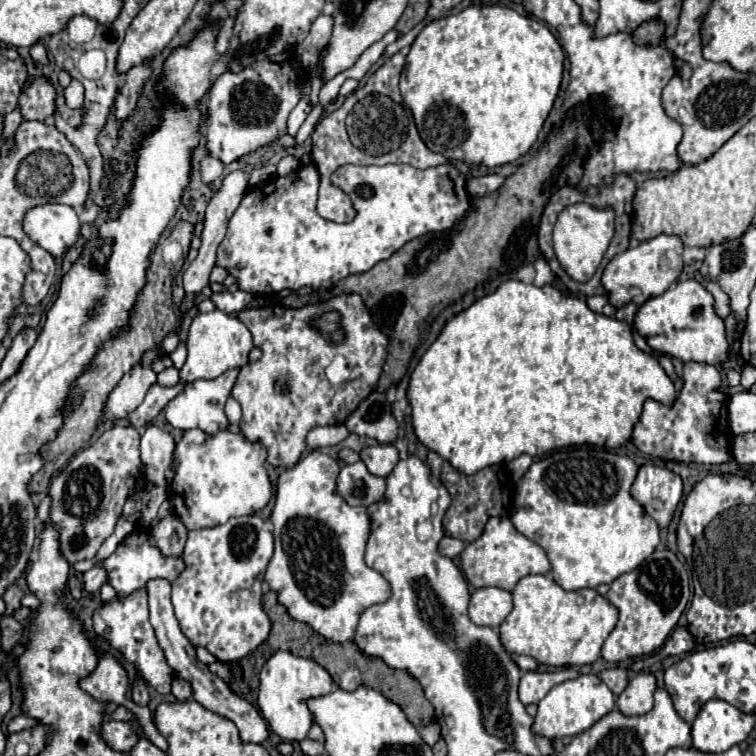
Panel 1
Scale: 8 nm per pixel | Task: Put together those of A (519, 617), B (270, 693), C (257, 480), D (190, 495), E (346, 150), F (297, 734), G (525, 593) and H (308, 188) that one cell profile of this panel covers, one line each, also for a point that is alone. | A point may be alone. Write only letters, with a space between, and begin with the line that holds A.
A G
B F
C D
E
H

